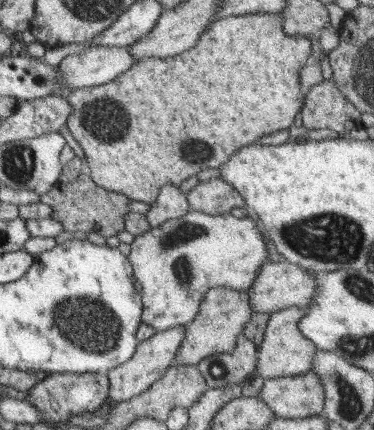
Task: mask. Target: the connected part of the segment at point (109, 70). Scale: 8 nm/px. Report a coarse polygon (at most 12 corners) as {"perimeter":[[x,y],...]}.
{"perimeter":[[92,46],[60,62],[60,90],[111,82],[137,62],[129,47]]}

